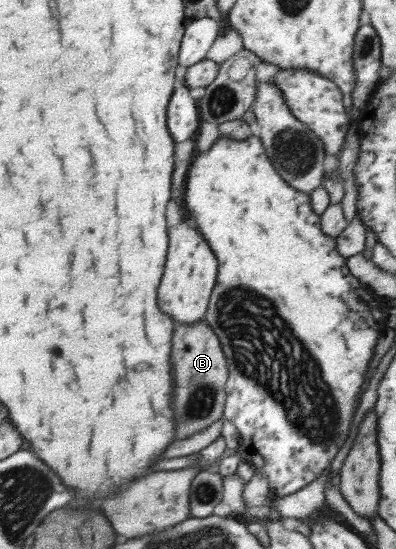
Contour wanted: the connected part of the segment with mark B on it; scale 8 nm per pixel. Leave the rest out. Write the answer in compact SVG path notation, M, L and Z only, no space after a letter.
M201 319L193 324L176 324L175 333L177 335L173 337L173 363L177 365L177 373L173 375L175 393L171 406L177 413L177 439L183 439L224 418L230 377L221 341L207 321Z

